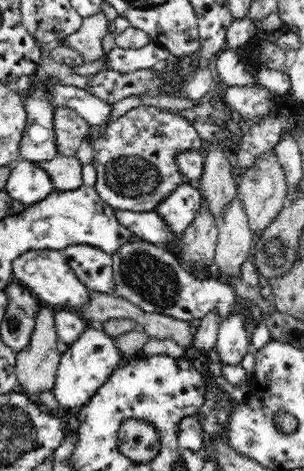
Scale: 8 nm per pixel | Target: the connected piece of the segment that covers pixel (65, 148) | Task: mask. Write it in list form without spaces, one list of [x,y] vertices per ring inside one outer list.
[[[56,108],[53,125],[56,148],[62,156],[74,156],[84,136],[92,128],[83,116],[71,108]]]

